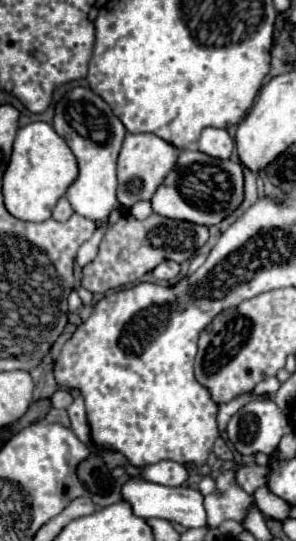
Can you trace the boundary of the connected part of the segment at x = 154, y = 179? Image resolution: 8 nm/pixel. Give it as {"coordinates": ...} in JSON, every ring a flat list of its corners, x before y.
{"coordinates":[[127,134,123,148,119,152,117,160,117,178,119,178,119,188,117,188,117,202,125,208,133,206,139,200,149,200,157,186,165,180,165,176,171,172,177,160,177,148,171,146,169,142,161,140,155,134]]}

